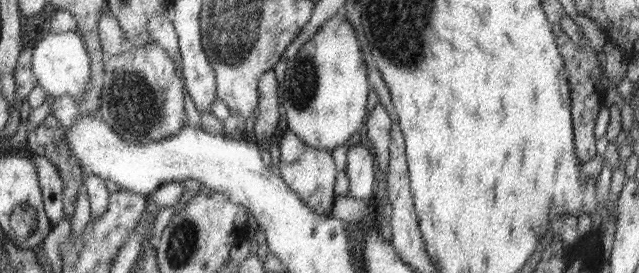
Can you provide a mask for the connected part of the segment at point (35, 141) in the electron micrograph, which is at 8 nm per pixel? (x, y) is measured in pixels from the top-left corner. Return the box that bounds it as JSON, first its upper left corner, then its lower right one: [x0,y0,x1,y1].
[27,114,83,220]

